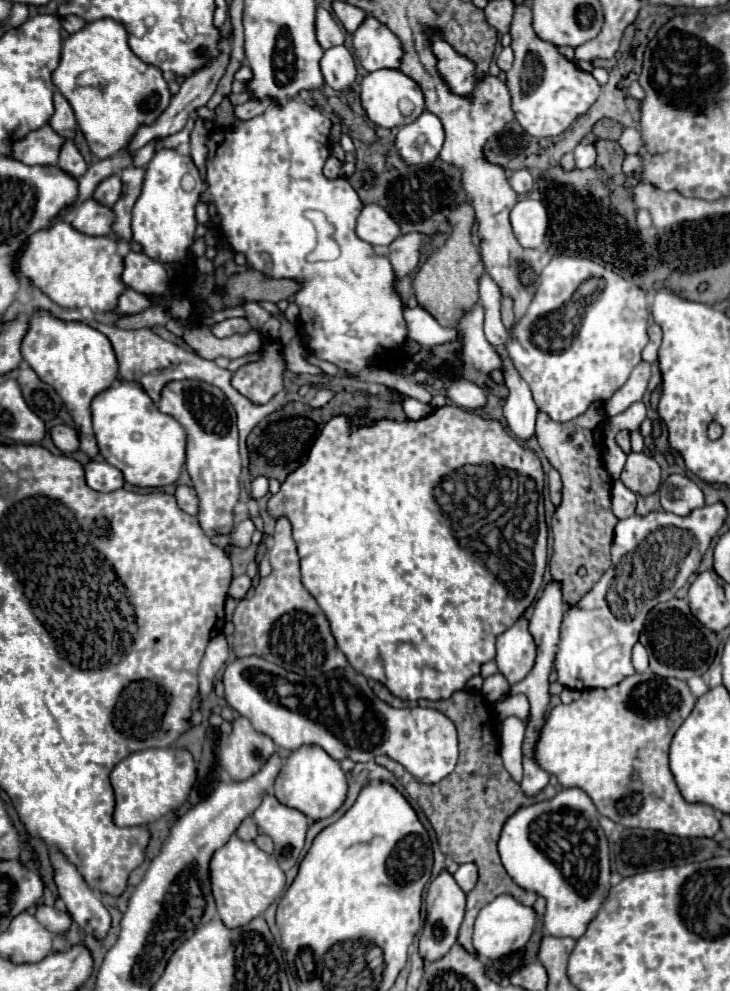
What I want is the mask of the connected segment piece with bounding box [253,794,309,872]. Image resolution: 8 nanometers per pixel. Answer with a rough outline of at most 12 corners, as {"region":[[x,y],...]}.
{"region":[[267,796],[253,812],[281,870],[297,864],[307,818]]}

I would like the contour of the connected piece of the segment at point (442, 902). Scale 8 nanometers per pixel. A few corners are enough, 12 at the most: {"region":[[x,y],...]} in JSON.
{"region":[[447,870],[431,882],[419,954],[441,960],[457,942],[465,892]]}

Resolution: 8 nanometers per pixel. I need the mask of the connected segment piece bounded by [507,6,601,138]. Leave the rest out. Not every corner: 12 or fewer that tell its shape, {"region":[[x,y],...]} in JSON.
{"region":[[515,8],[507,72],[515,118],[559,136],[597,100],[593,74]]}

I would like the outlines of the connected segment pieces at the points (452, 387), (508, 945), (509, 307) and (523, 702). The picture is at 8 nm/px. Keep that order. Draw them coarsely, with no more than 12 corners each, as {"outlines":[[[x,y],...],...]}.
{"outlines":[[[467,380],[449,382],[453,404],[477,410],[487,402],[483,388]],[[497,896],[475,920],[473,946],[497,960],[521,950],[535,912]],[[509,298],[501,302],[501,320],[511,330],[513,304]],[[517,694],[505,702],[495,702],[499,718],[516,716],[525,720],[529,701]]]}

